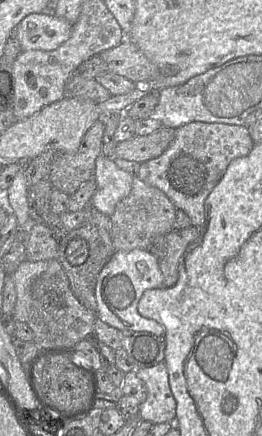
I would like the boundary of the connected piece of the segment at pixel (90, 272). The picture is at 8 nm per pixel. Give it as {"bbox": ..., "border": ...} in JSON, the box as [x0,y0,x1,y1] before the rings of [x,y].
{"bbox":[58,206,116,318],"border":[[[93,206],[86,208],[86,221],[72,231],[59,243],[58,260],[62,264],[71,284],[71,290],[79,301],[89,310],[96,312],[98,318],[96,284],[98,277],[116,252],[112,242],[110,216],[105,215]]]}

